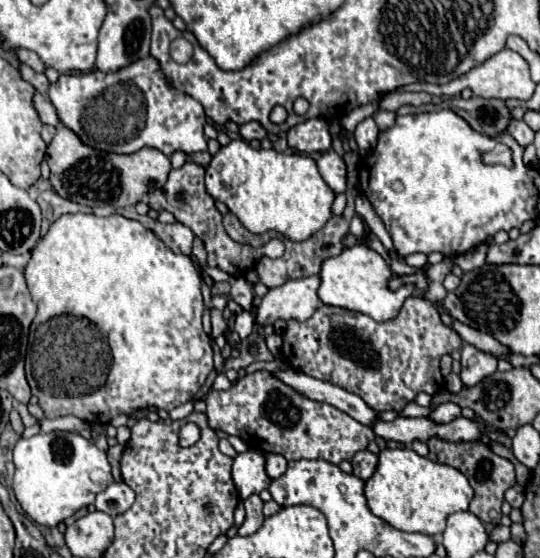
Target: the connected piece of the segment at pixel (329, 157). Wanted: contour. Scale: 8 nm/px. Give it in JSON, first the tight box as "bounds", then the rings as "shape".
{"bounds":[316,149,346,193],"shape":[[[332,149],[322,153],[320,159],[316,161],[320,175],[324,177],[324,181],[330,185],[330,189],[334,193],[344,193],[346,189],[346,165],[342,161],[342,157],[338,157]]]}

